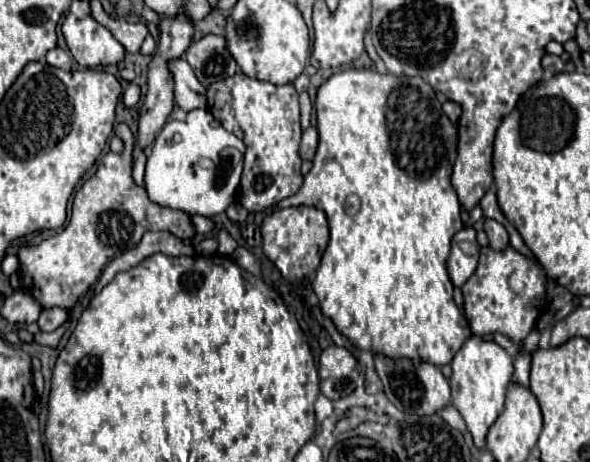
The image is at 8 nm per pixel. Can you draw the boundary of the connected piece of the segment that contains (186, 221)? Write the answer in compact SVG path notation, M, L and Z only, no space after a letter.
M125 124L115 128L115 134L123 138L123 154L105 154L97 172L77 190L71 208L69 226L63 232L43 240L37 246L19 248L19 282L21 290L29 292L45 310L57 306L71 310L75 302L89 290L99 278L103 266L117 254L135 248L147 230L169 230L181 240L191 240L195 228L191 216L181 210L161 208L147 198L143 186L137 186L131 176L133 168L133 142L135 136Z

